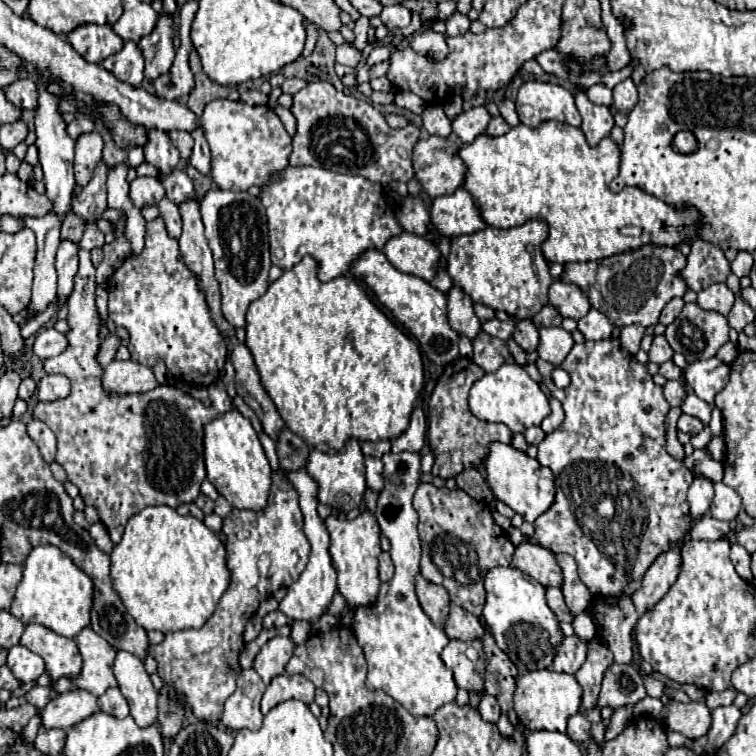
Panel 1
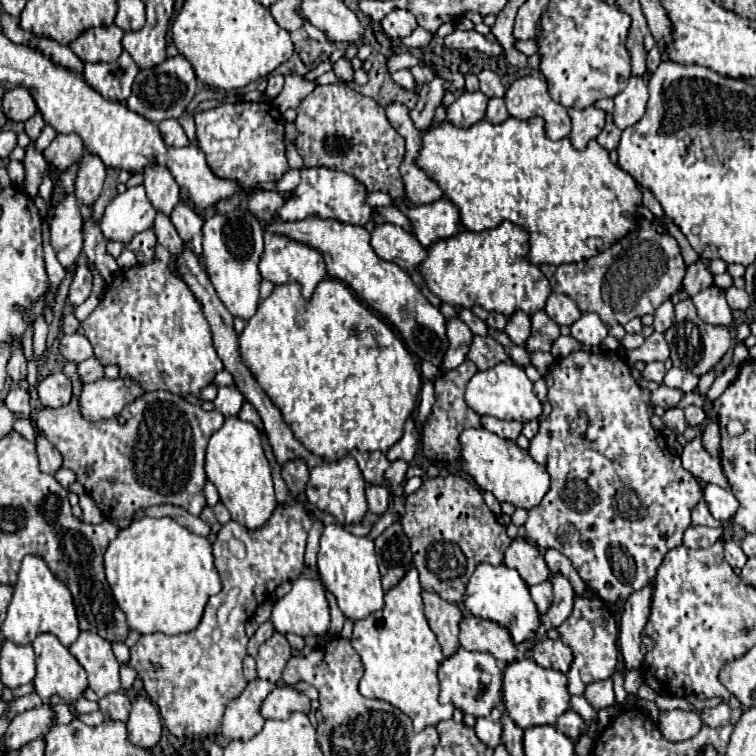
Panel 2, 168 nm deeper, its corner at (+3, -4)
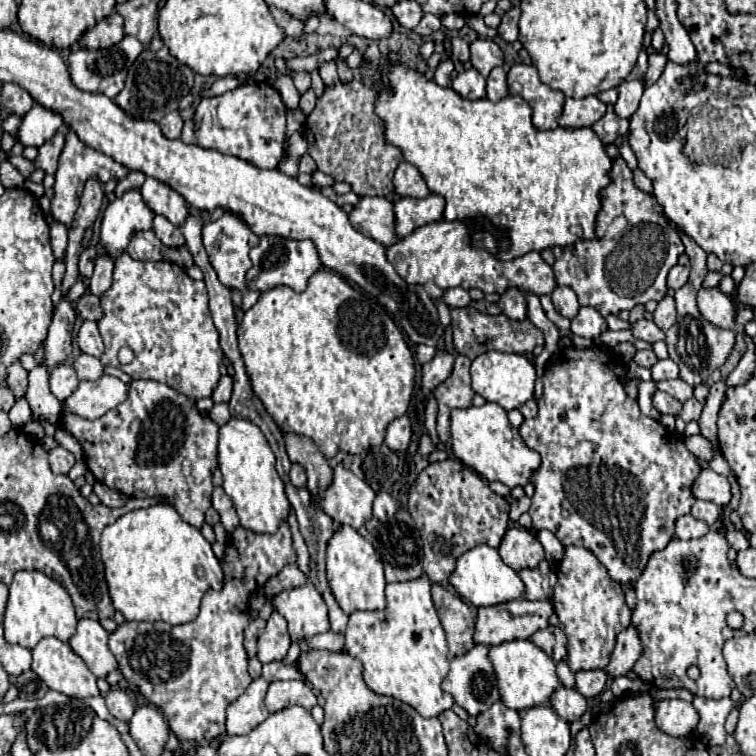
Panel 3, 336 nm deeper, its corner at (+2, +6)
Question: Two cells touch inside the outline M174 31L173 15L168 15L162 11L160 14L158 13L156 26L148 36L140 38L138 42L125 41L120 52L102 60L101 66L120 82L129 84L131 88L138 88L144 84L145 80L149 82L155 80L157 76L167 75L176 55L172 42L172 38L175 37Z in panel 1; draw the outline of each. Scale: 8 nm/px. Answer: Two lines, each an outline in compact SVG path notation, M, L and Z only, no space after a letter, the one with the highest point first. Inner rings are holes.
M162 11L158 13L154 30L136 42L144 57L146 82L155 80L157 76L167 75L170 71L176 55L172 42L172 38L175 37L174 31L173 15Z
M125 41L120 52L102 60L101 66L131 88L138 88L145 82L144 57L136 42Z

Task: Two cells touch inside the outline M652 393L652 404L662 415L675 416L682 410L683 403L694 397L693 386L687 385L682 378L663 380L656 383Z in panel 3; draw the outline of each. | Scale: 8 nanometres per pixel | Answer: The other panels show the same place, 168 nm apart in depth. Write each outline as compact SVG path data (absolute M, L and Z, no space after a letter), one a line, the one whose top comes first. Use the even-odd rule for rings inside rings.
M682 378L663 380L656 383L656 386L657 390L667 392L681 403L685 403L694 397L693 386L687 385L687 382L683 382Z
M654 389L654 393L652 393L652 404L662 415L670 414L672 416L679 414L683 406L683 403L674 399L667 392L657 389Z

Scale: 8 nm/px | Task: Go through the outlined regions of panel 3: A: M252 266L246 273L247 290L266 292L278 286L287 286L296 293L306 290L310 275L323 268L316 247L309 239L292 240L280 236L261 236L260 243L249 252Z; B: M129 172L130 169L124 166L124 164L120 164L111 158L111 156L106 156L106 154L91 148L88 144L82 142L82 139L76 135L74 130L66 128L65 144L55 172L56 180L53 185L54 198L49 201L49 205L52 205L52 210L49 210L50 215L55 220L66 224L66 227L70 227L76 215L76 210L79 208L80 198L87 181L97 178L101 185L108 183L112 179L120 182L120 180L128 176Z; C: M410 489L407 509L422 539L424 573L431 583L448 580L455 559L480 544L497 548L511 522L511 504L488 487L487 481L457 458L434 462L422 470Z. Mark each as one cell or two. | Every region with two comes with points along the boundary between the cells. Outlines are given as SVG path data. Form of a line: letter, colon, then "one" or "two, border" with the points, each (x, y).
A: one
B: one
C: one

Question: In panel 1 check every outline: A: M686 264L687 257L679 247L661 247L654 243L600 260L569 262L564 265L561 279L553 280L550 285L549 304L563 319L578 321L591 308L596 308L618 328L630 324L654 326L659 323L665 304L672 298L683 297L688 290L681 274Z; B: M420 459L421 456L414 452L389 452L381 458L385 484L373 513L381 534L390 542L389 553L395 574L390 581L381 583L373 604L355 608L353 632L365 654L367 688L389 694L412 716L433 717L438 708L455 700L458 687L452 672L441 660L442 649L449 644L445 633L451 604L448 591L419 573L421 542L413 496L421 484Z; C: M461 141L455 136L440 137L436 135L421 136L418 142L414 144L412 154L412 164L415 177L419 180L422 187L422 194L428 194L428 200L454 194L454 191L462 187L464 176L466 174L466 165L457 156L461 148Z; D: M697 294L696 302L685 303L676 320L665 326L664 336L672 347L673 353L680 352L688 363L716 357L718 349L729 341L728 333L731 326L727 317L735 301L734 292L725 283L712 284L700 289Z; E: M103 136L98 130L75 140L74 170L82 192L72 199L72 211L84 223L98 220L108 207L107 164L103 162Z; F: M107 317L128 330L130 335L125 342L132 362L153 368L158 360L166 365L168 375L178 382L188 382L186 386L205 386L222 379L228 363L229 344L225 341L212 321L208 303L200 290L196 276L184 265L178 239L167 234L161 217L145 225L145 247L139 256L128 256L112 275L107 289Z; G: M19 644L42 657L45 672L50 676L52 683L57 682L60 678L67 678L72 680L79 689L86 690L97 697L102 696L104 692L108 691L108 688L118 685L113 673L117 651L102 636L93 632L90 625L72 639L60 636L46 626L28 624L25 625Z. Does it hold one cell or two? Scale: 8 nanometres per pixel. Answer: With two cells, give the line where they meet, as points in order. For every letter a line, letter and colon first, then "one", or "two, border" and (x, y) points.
A: two, border (561, 279), (576, 285), (585, 294), (591, 307)
B: two, border (418, 572), (414, 579), (414, 591), (419, 605), (435, 625), (444, 629)
C: one
D: two, border (695, 303), (703, 309), (717, 311), (726, 317)
E: two, border (102, 161), (95, 166), (91, 177), (83, 187)
F: one
G: two, border (73, 638), (81, 656), (82, 666), (79, 674), (72, 680)

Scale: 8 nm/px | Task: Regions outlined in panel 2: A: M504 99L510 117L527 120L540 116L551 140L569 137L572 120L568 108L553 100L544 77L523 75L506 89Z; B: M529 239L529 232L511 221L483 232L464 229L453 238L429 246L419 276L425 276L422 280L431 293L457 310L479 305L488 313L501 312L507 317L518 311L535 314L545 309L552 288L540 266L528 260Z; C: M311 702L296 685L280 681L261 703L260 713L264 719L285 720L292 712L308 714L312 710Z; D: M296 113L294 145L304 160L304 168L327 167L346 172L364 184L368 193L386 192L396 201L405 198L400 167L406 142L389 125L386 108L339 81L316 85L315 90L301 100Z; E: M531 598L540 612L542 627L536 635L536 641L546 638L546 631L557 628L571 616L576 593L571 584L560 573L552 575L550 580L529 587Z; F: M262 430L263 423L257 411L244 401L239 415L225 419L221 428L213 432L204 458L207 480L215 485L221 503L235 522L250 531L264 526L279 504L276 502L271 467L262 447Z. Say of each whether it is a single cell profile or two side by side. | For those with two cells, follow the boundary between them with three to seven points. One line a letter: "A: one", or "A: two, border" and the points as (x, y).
A: one
B: one
C: one
D: one
E: two, border (550, 580), (553, 598), (547, 611), (541, 615)
F: two, border (237, 416), (250, 421), (259, 431)

